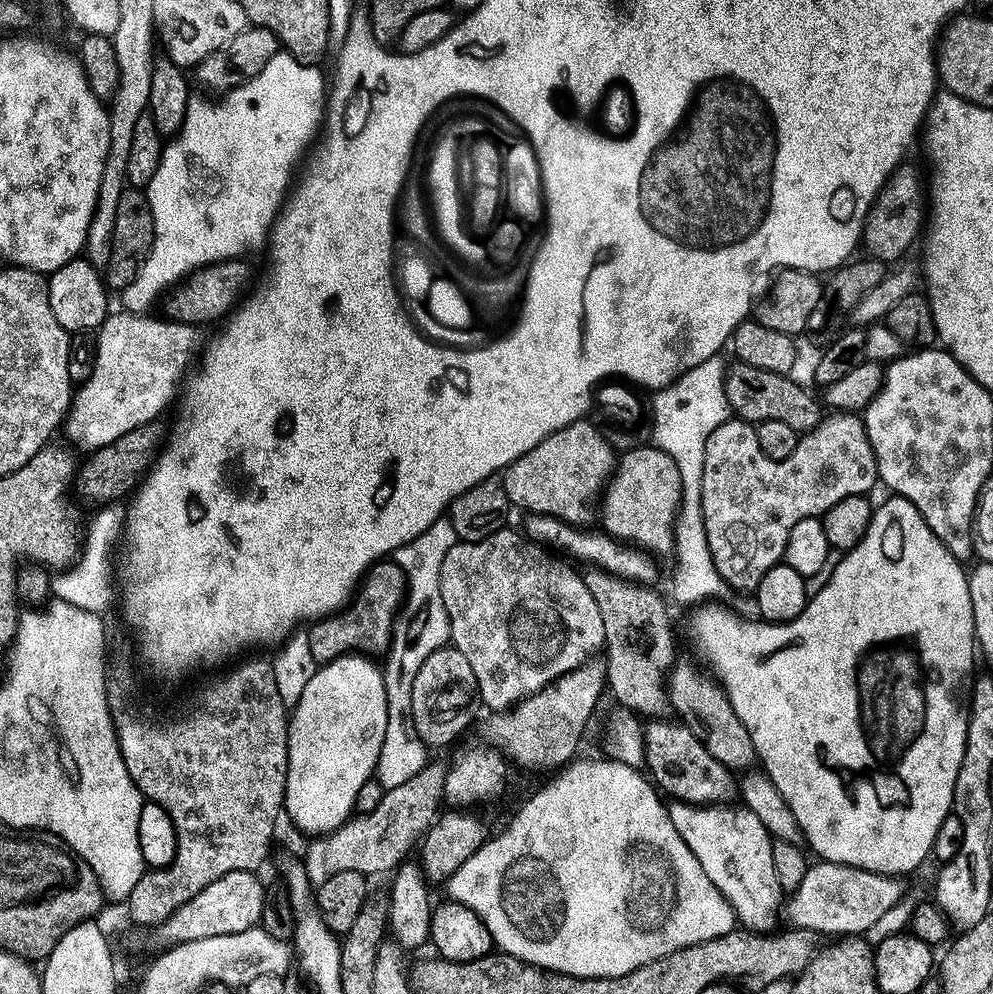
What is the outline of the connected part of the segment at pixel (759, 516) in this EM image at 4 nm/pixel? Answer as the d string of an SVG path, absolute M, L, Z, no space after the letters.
M833 411L816 427L803 433L794 454L785 460L771 460L757 444L757 432L749 421L729 418L706 438L700 483L700 512L704 516L707 544L717 572L731 589L755 591L766 570L783 557L789 531L802 518L823 517L842 498L862 496L877 487L876 455L868 442L864 421L856 412Z

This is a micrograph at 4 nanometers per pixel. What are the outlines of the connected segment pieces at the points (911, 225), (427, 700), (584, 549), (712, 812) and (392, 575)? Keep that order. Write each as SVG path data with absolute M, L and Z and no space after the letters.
M909 162L901 163L888 178L888 183L881 188L876 196L876 201L868 209L868 216L864 219L864 231L862 233L862 248L865 248L867 255L873 260L882 260L885 262L896 262L905 254L904 251L911 246L912 243L917 243L918 237L921 235L922 229L926 224L926 184L920 180L920 172L914 165Z
M453 646L434 650L434 654L430 654L426 662L422 662L418 678L414 678L412 724L418 738L432 750L454 743L459 738L460 731L471 722L472 707L477 706L479 699L474 672L466 662L465 655Z
M533 512L523 518L525 520L522 532L528 539L537 541L552 550L561 548L562 551L569 552L570 555L577 556L580 560L585 560L585 565L591 566L593 569L603 569L605 572L619 576L621 580L631 580L645 586L653 583L651 580L656 576L656 564L648 552L635 546L629 546L603 530L588 532L592 530L584 526L568 524L556 516L543 516Z
M672 802L667 805L668 817L670 822L674 822L674 830L690 846L694 858L706 870L706 878L718 886L720 893L730 902L733 914L736 915L737 921L747 931L767 933L772 924L772 919L776 916L776 911L782 908L782 889L778 882L778 874L774 870L774 858L772 857L772 842L774 837L754 818L754 814L749 808L743 806L721 806L719 804L710 804L701 806L698 804L686 804L683 802Z
M388 558L373 564L343 611L325 616L309 627L312 629L308 632L306 651L312 655L317 665L329 664L331 660L349 654L363 654L369 658L383 657L392 643L392 630L396 626L405 595L406 577L398 565Z

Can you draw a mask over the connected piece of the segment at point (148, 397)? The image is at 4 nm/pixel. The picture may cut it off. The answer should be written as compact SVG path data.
M109 311L95 333L96 357L92 360L92 377L81 388L79 385L75 389L62 424L69 445L95 450L157 419L161 415L159 412L172 399L177 399L178 389L197 355L197 329L193 325L167 318L150 320L146 314L119 311Z

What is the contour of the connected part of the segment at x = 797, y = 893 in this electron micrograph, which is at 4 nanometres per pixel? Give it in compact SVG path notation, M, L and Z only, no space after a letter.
M813 863L799 886L787 897L786 912L788 908L788 920L792 923L789 925L793 929L808 928L817 934L862 934L905 895L906 888L900 883L897 877L852 868L848 864Z

